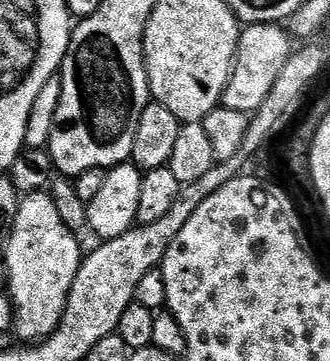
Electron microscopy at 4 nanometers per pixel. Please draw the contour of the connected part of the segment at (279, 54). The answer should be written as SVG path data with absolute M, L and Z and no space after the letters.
M274 23L249 24L241 30L236 48L237 65L220 100L223 108L248 115L255 112L266 99L278 77L279 69L292 53L290 41L280 28Z

